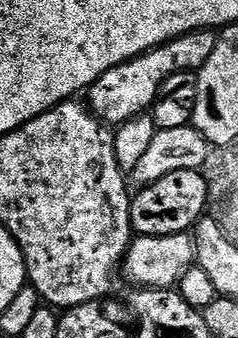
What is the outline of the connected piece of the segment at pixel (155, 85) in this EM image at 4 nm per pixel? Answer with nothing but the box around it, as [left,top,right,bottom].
[87,35,198,125]

